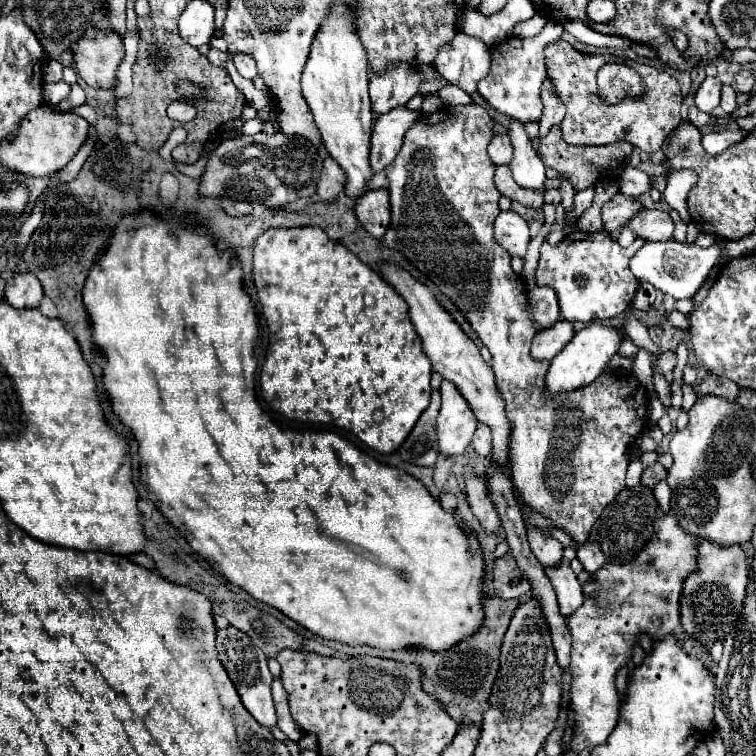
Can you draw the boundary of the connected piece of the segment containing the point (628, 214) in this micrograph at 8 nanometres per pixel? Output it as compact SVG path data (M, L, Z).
M615 194L605 206L603 206L603 226L607 232L615 232L619 228L623 228L637 212L641 212L643 202L639 198L631 198L631 196L623 196L623 194Z

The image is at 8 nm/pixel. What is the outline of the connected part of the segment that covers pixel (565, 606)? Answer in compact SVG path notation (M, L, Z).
M565 548L565 564L557 568L547 568L547 576L557 592L561 614L567 618L583 604L583 592L577 576L571 570L571 560L575 558L575 548Z

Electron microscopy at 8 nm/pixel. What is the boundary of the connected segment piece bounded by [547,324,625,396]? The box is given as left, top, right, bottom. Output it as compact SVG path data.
M589 324L583 330L575 332L573 340L551 362L551 368L547 372L547 392L553 396L559 392L577 390L581 386L591 384L607 368L609 360L619 352L623 338L625 338L623 328L607 324Z

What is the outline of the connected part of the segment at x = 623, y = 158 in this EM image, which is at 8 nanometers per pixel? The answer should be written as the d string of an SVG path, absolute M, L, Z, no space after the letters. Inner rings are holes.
M553 126L549 130L549 134L541 138L537 154L541 156L545 166L567 174L571 178L575 190L585 190L585 188L595 186L597 182L613 176L617 170L621 170L627 164L631 150L633 150L633 146L627 142L615 142L609 146L571 146L563 140L561 126Z

